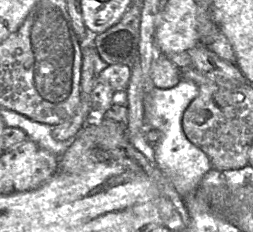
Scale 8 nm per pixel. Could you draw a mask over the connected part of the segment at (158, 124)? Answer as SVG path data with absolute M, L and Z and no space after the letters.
M181 79L179 83L168 89L159 89L155 87L151 93L146 96L144 100L144 120L145 124L149 127L158 129L161 132L161 139L157 145L155 145L155 164L165 174L176 191L181 197L186 196L193 187L201 180L203 175L208 172L212 166L210 159L205 152L191 143L184 134L182 129L182 116L185 109L190 102L198 95L198 86L189 80Z

